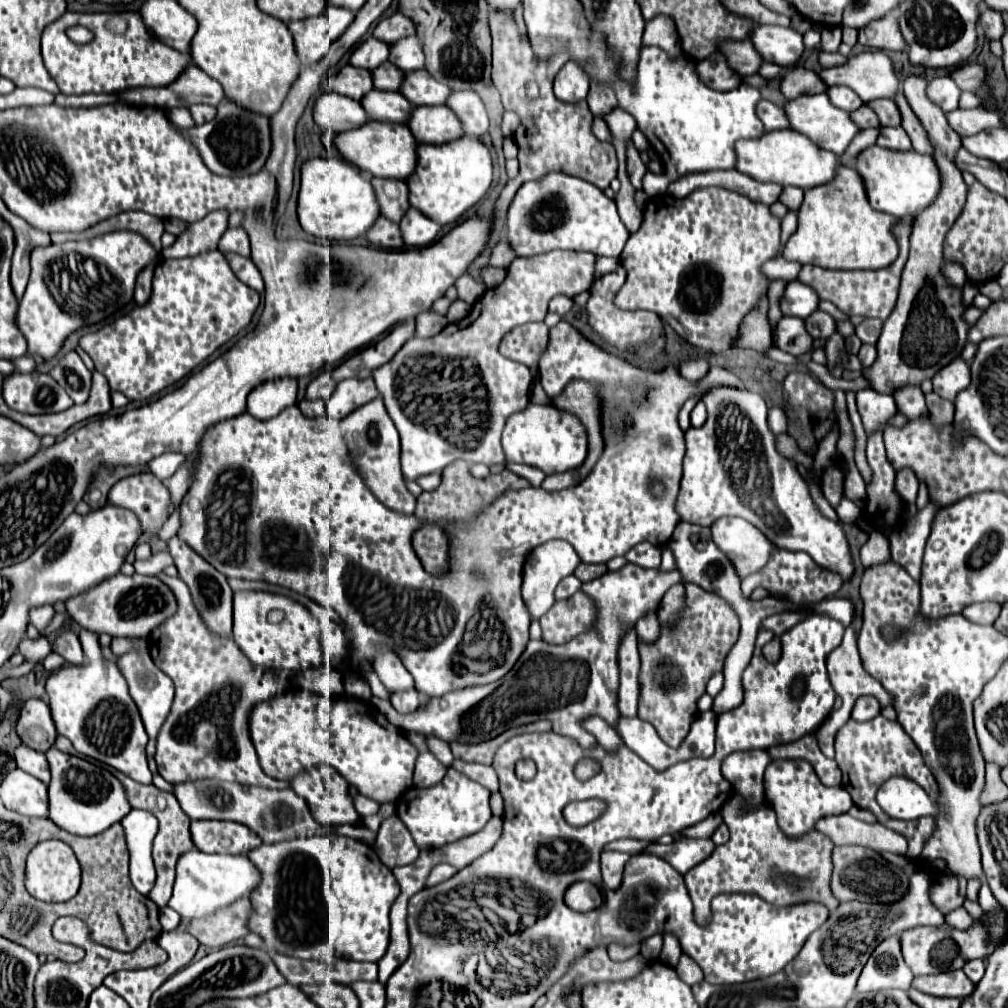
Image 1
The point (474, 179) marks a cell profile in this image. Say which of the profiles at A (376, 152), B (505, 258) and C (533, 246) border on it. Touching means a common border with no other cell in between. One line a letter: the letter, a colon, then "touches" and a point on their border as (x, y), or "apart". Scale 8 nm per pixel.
A: touches (416, 163)
B: apart
C: apart

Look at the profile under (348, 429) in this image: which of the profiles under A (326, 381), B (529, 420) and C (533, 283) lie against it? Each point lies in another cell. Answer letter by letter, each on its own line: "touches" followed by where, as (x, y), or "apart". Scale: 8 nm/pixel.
A: apart
B: apart
C: touches (398, 435)

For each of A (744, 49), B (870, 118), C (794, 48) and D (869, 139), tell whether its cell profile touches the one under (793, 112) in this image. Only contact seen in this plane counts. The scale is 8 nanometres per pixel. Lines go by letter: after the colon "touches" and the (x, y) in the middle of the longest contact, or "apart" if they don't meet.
A: apart
B: touches (854, 121)
C: apart
D: touches (851, 142)

